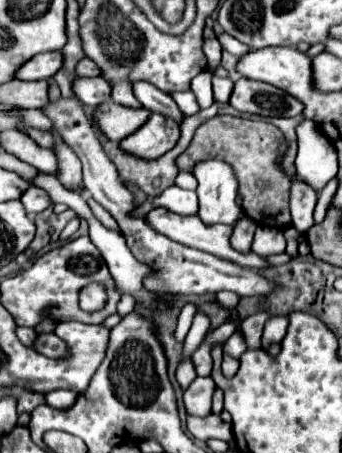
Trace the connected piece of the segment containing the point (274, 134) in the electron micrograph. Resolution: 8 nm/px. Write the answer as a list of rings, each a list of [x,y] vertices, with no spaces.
[[[217,114],[197,128],[189,148],[175,160],[179,172],[193,172],[203,160],[227,162],[239,182],[241,206],[249,218],[265,226],[289,226],[289,182],[291,178],[281,174],[281,154],[287,150],[287,142],[279,128],[264,119],[247,119],[227,114]]]

